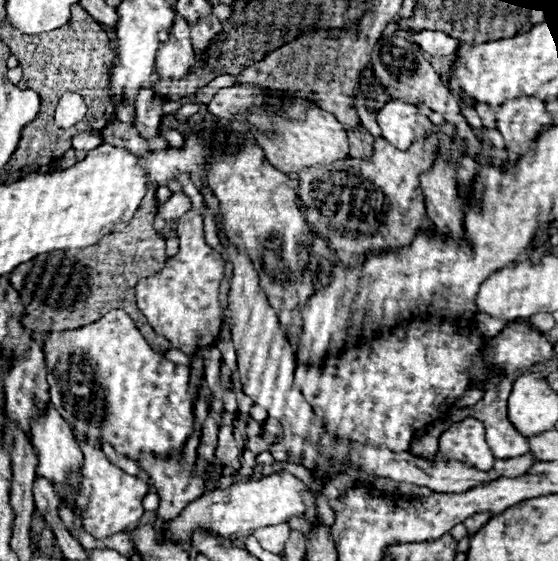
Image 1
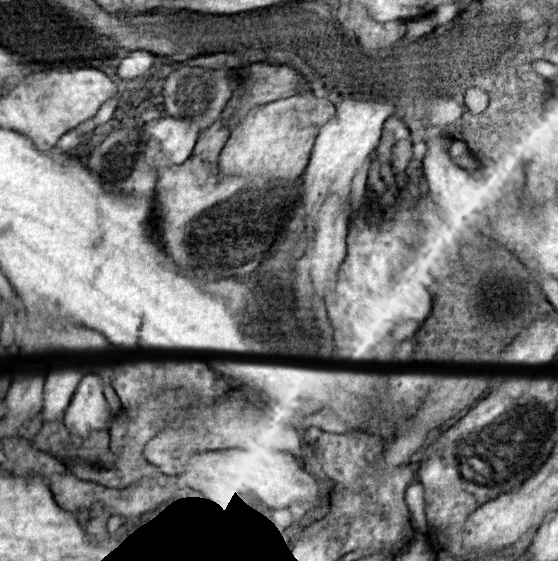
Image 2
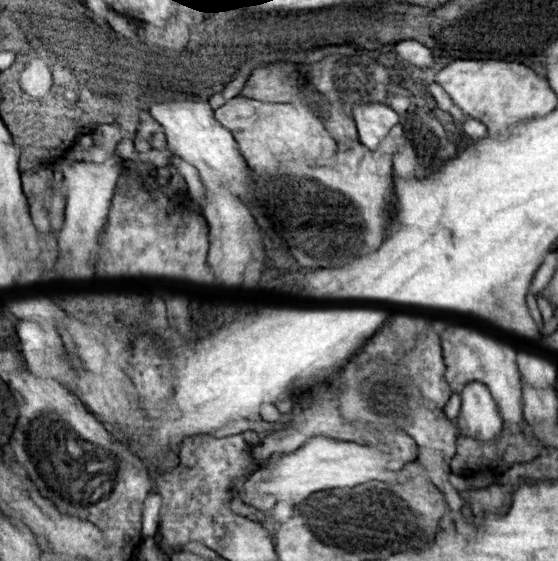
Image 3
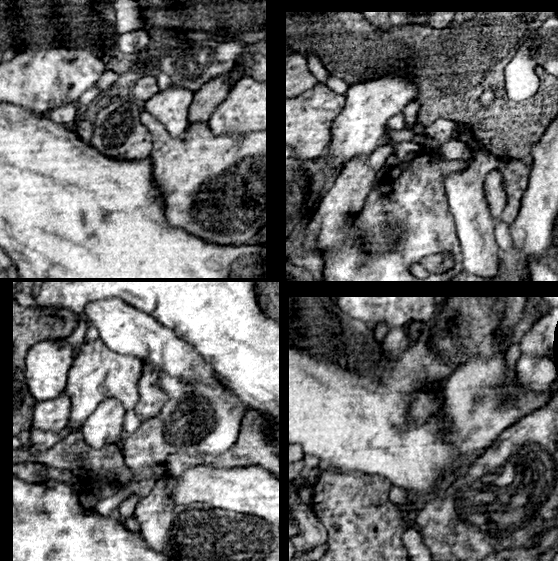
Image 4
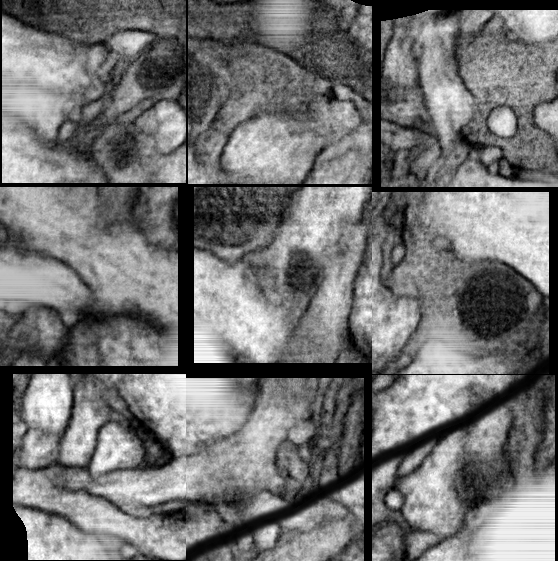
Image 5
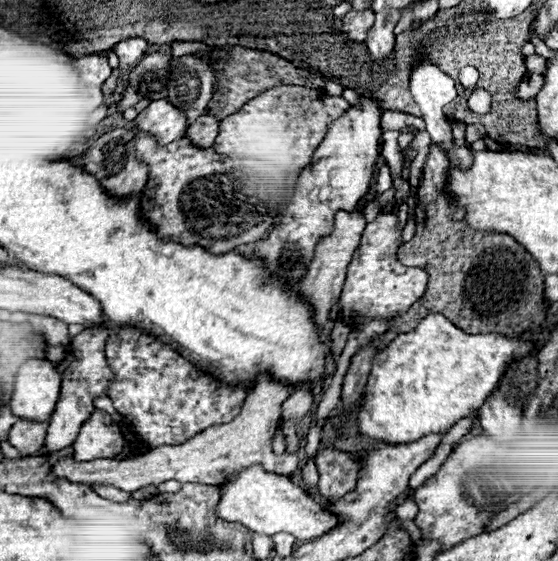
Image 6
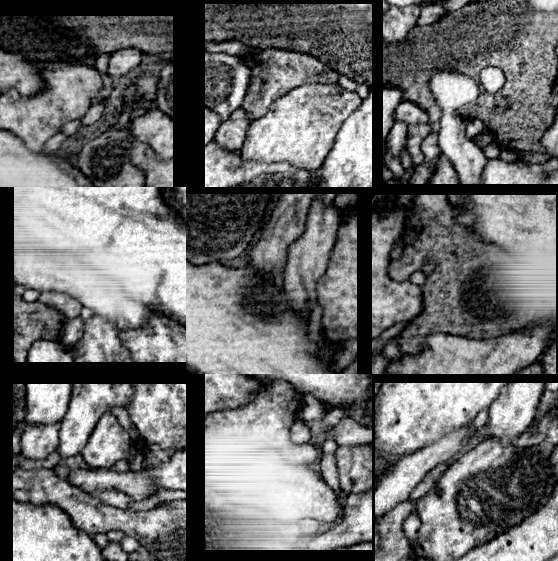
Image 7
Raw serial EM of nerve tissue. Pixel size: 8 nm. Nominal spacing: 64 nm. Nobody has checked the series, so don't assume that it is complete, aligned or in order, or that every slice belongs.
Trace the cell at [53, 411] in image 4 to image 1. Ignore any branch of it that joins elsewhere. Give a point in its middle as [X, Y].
[547, 447]

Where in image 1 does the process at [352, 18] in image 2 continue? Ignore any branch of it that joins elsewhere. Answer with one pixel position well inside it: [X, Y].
[205, 28]

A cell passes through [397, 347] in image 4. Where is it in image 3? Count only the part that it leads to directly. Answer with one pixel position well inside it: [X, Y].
[178, 314]

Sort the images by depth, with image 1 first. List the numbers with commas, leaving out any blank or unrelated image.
1, 5, 6, 7, 2, 3, 4

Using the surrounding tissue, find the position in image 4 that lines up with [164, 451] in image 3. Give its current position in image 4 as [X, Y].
[404, 486]

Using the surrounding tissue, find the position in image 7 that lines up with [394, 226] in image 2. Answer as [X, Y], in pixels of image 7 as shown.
[397, 213]

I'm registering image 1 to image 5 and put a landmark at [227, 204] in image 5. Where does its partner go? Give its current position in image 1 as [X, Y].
[346, 195]

